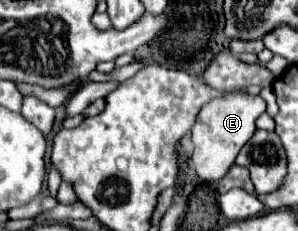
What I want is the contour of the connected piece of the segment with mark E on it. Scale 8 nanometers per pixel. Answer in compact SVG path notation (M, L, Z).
M233 91L225 97L213 99L199 111L195 125L191 127L191 141L193 141L193 155L191 167L195 175L205 181L213 183L219 181L229 167L235 163L239 149L251 139L255 133L255 121L265 111L265 101L259 95L247 95L245 91Z

